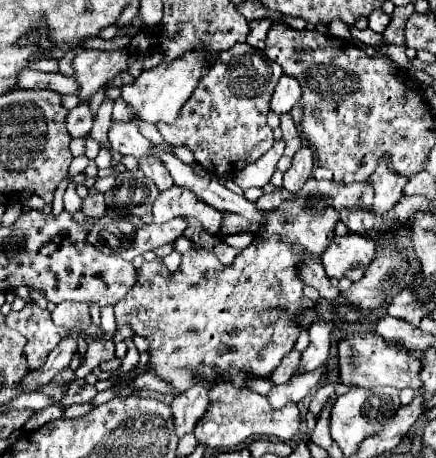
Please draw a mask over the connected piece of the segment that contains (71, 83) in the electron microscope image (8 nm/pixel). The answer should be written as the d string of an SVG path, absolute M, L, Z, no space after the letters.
M27 69L27 73L23 73L23 77L19 77L19 81L23 81L23 85L19 85L19 89L37 87L37 89L51 89L61 95L79 95L77 79L65 77L61 73L43 73L43 71Z

